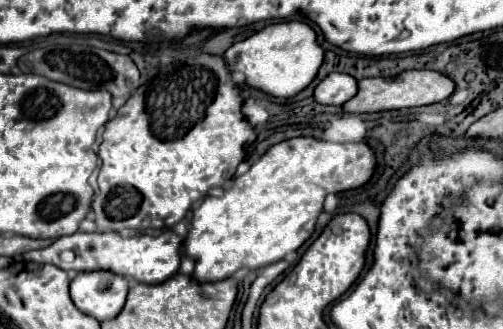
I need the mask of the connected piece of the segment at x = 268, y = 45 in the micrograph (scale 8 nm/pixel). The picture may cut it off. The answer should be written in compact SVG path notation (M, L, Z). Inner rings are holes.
M299 20L269 24L247 40L235 42L223 56L231 72L243 72L249 86L275 98L291 98L307 88L323 64L323 48L317 44L317 32Z

